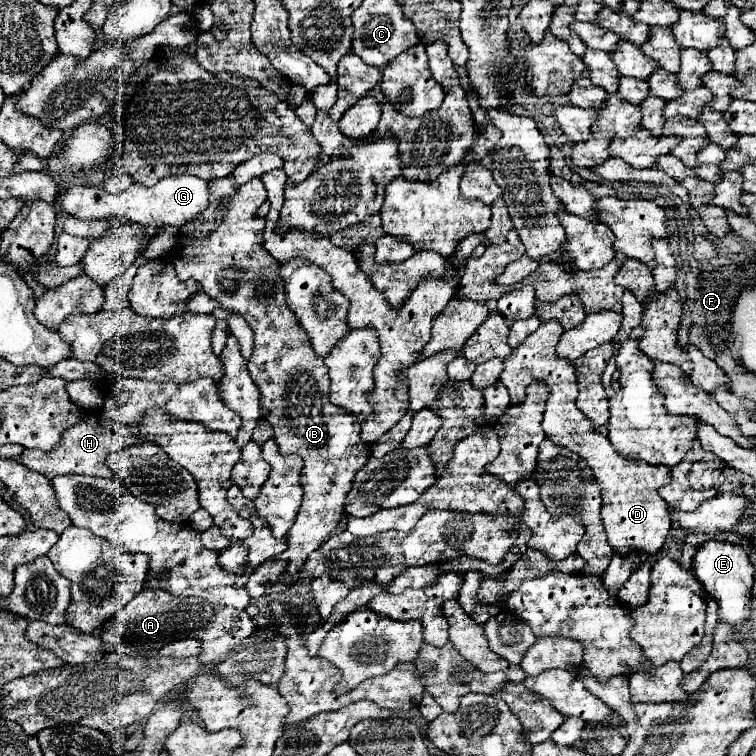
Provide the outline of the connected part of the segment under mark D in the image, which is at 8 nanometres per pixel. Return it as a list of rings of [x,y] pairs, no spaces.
[[[549,320],[541,324],[533,334],[525,338],[525,342],[505,358],[505,370],[501,372],[499,380],[507,386],[510,395],[510,404],[521,403],[526,397],[526,388],[533,380],[541,380],[549,386],[551,396],[547,402],[547,416],[543,422],[543,430],[547,438],[551,438],[553,444],[565,446],[579,454],[587,466],[593,472],[593,478],[601,486],[601,520],[609,538],[611,548],[615,548],[617,554],[629,554],[631,550],[639,550],[641,554],[655,554],[665,544],[667,532],[671,528],[671,518],[667,504],[657,494],[661,486],[665,486],[671,480],[671,468],[667,466],[651,466],[641,460],[627,460],[623,458],[609,438],[583,416],[583,412],[577,410],[575,398],[577,398],[577,374],[573,362],[567,362],[565,358],[559,358],[555,352],[555,346],[563,334],[563,328],[559,322]]]

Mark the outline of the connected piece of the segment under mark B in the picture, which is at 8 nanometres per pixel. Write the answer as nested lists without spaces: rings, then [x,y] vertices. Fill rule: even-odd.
[[[259,178],[249,180],[231,198],[223,222],[207,238],[187,238],[183,234],[169,252],[169,260],[179,280],[197,280],[205,294],[223,308],[241,314],[255,332],[255,348],[247,368],[261,390],[263,414],[273,426],[279,452],[299,454],[305,460],[301,470],[303,504],[287,534],[289,548],[277,556],[289,562],[289,574],[297,574],[307,556],[327,540],[339,524],[339,518],[343,518],[345,496],[351,490],[357,470],[369,462],[371,446],[361,442],[361,424],[355,414],[327,400],[331,386],[327,366],[311,348],[307,332],[303,332],[303,326],[299,326],[299,320],[285,302],[283,278],[279,276],[281,264],[263,248],[265,220],[253,216],[265,200],[263,182]]]

